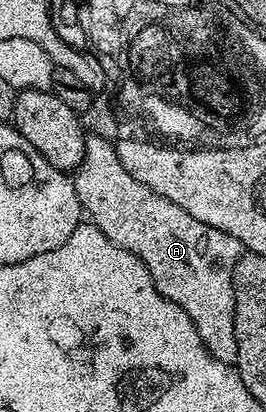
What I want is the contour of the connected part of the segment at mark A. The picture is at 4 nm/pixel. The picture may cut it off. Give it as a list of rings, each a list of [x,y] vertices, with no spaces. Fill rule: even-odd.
[[[86,135],[83,160],[72,173],[71,179],[82,213],[96,228],[103,230],[103,234],[107,234],[115,246],[123,246],[123,250],[135,254],[145,263],[159,294],[175,302],[175,306],[179,306],[187,318],[191,318],[203,346],[215,359],[224,364],[236,365],[233,271],[235,262],[243,254],[241,243],[231,238],[231,234],[223,234],[223,230],[215,230],[215,226],[207,226],[207,222],[191,218],[187,210],[175,206],[175,202],[167,202],[163,194],[155,194],[155,190],[143,186],[143,182],[135,182],[135,178],[123,170],[123,162],[119,162],[114,141]]]

